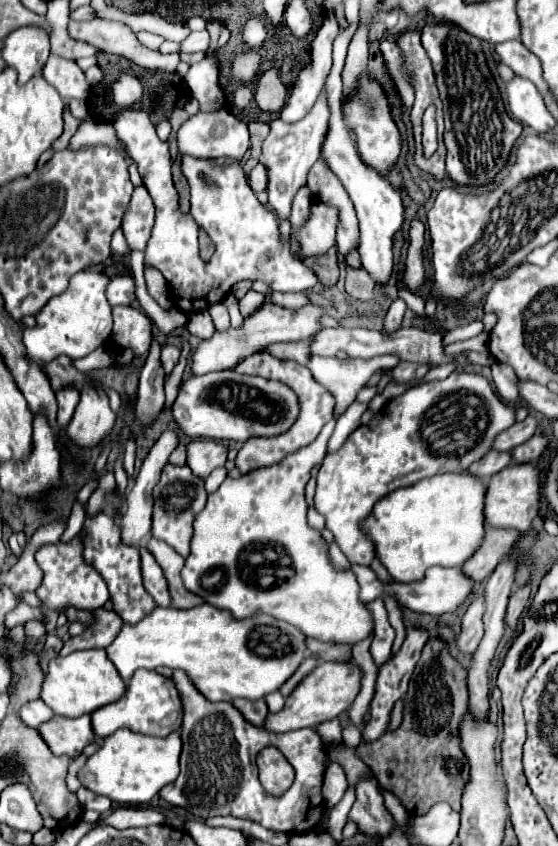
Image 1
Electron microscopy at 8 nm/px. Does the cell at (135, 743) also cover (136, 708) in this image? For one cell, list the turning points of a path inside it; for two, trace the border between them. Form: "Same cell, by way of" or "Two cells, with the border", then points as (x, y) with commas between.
Two cells, with the border (100, 741), (122, 728), (127, 728), (129, 731), (140, 733), (141, 735), (155, 736), (161, 739), (172, 735), (174, 732), (179, 733)

